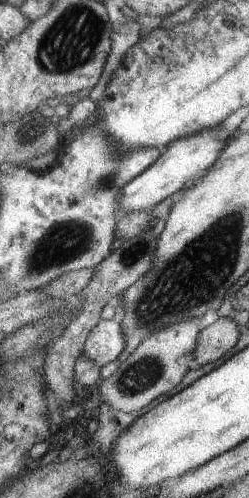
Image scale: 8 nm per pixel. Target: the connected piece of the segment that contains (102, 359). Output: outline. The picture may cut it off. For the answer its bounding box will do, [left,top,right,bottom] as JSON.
[83,316,126,367]

